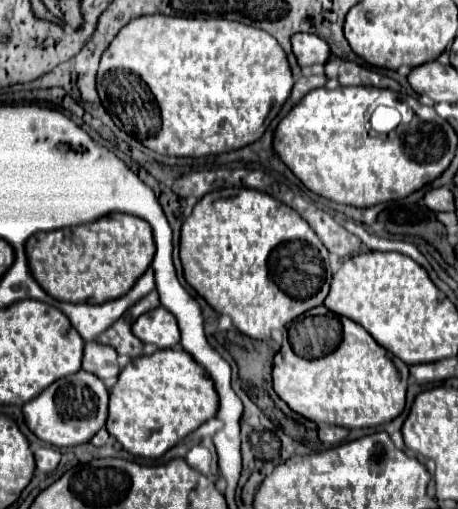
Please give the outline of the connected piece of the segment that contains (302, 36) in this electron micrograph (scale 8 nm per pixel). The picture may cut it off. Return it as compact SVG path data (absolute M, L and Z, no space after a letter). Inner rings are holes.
M296 33L292 39L292 51L298 59L300 67L324 65L330 59L330 47L324 39L312 33Z

